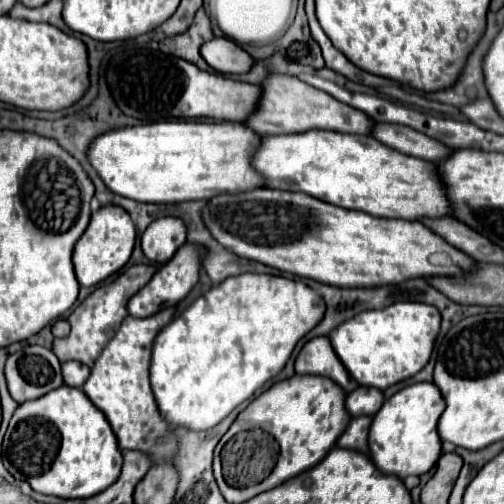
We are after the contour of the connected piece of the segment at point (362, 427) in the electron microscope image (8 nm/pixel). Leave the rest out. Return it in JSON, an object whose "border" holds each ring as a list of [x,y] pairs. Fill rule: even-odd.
{"border":[[[352,417],[346,431],[336,441],[336,445],[346,447],[346,449],[354,449],[360,453],[368,453],[366,439],[368,439],[370,423],[372,423],[372,417]]]}

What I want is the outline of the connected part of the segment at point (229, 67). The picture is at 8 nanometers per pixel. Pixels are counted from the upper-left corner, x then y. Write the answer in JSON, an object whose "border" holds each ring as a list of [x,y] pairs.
{"border":[[[214,37],[206,41],[200,47],[200,53],[214,71],[226,75],[246,73],[254,63],[254,59],[242,47],[238,47],[234,41],[226,37]]]}

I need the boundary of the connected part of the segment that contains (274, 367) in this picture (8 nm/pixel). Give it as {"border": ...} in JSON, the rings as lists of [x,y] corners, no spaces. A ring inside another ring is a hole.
{"border":[[[242,273],[224,279],[198,297],[180,317],[172,319],[156,337],[150,361],[150,385],[158,411],[174,427],[206,431],[216,427],[240,403],[250,399],[266,381],[276,377],[290,359],[296,343],[322,319],[322,297],[298,279],[280,275]]]}

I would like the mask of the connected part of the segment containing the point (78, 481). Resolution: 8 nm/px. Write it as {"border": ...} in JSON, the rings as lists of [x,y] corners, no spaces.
{"border":[[[62,385],[58,391],[50,391],[50,395],[44,395],[42,399],[32,399],[30,403],[18,405],[4,435],[2,459],[4,467],[14,479],[28,481],[38,493],[62,499],[86,499],[104,491],[118,479],[122,467],[118,441],[112,433],[112,427],[108,425],[108,419],[100,409],[94,407],[82,389],[68,385]]]}

